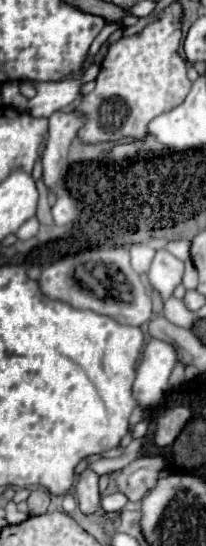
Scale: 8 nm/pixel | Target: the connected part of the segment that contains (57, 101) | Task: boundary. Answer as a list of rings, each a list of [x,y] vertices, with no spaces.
[[[93,63],[80,75],[68,76],[56,83],[28,81],[30,85],[36,87],[36,97],[28,101],[28,113],[34,117],[50,117],[54,111],[70,105],[80,95],[81,86],[94,80],[99,70],[100,66]]]

